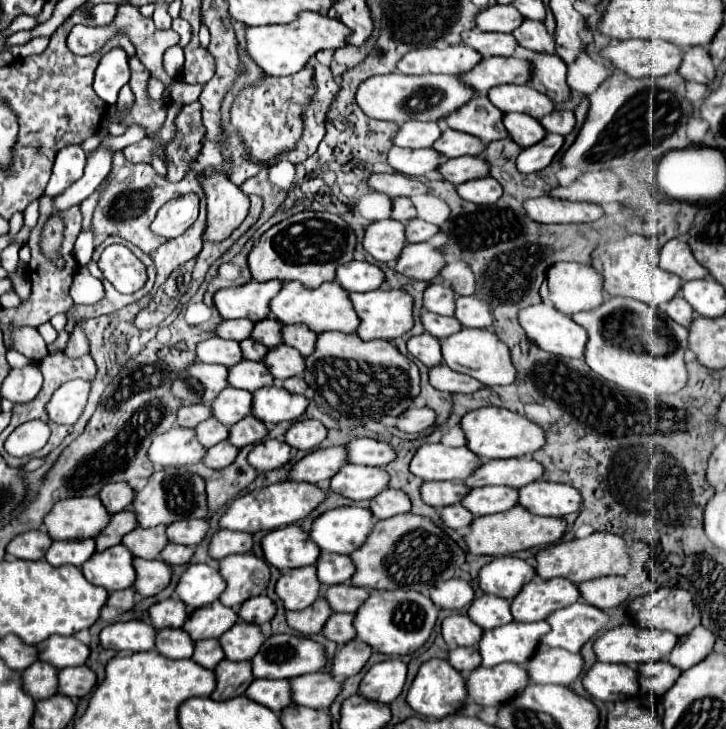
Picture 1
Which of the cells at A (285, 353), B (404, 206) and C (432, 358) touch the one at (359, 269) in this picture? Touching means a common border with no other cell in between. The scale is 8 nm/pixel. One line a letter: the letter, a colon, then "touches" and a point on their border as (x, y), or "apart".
A: apart
B: apart
C: apart

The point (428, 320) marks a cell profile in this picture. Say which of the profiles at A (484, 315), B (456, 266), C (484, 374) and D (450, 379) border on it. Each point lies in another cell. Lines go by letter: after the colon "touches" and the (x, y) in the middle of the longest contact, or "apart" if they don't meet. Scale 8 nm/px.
A: touches (458, 320)
B: apart
C: touches (452, 334)
D: apart

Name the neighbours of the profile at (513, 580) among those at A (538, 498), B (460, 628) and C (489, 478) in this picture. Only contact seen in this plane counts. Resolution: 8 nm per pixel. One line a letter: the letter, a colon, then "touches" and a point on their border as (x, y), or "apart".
A: apart
B: apart
C: apart

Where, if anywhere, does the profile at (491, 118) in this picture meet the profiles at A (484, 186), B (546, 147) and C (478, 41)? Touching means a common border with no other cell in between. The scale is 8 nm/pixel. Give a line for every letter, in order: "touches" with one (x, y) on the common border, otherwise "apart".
A: apart
B: apart
C: apart

